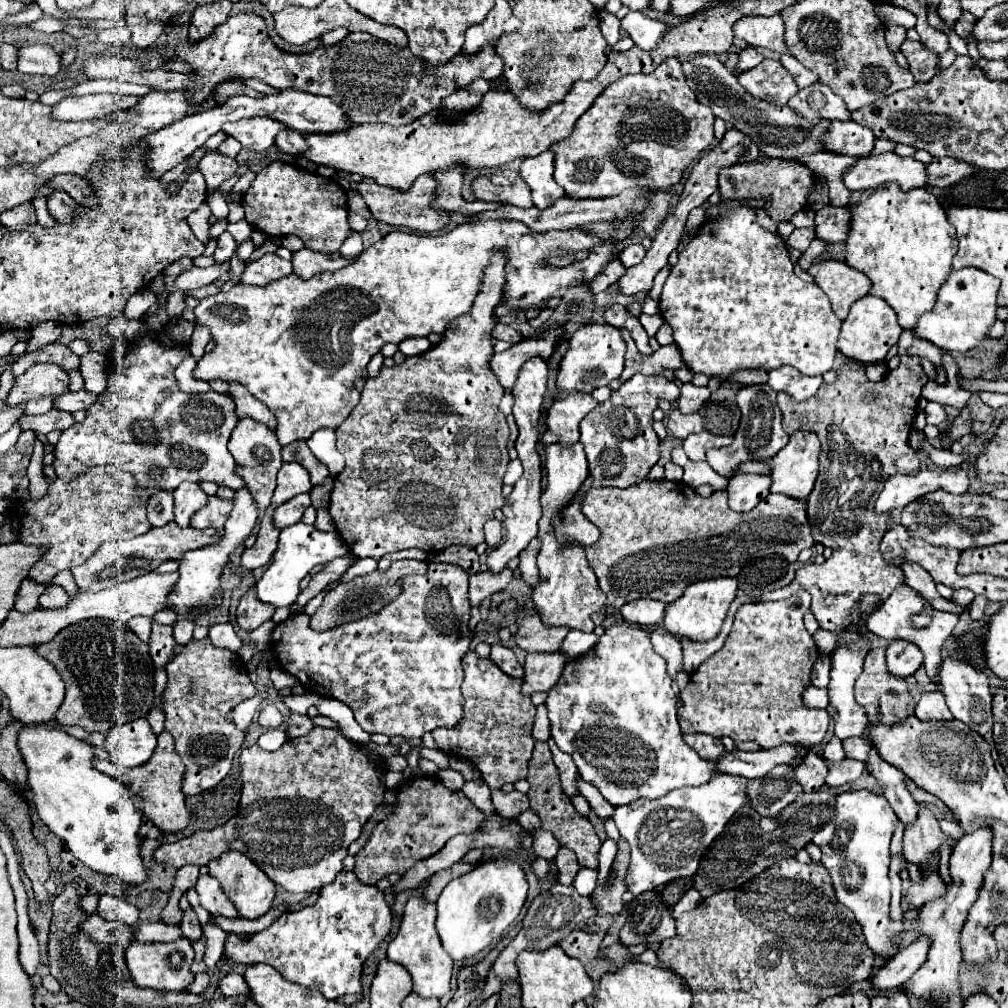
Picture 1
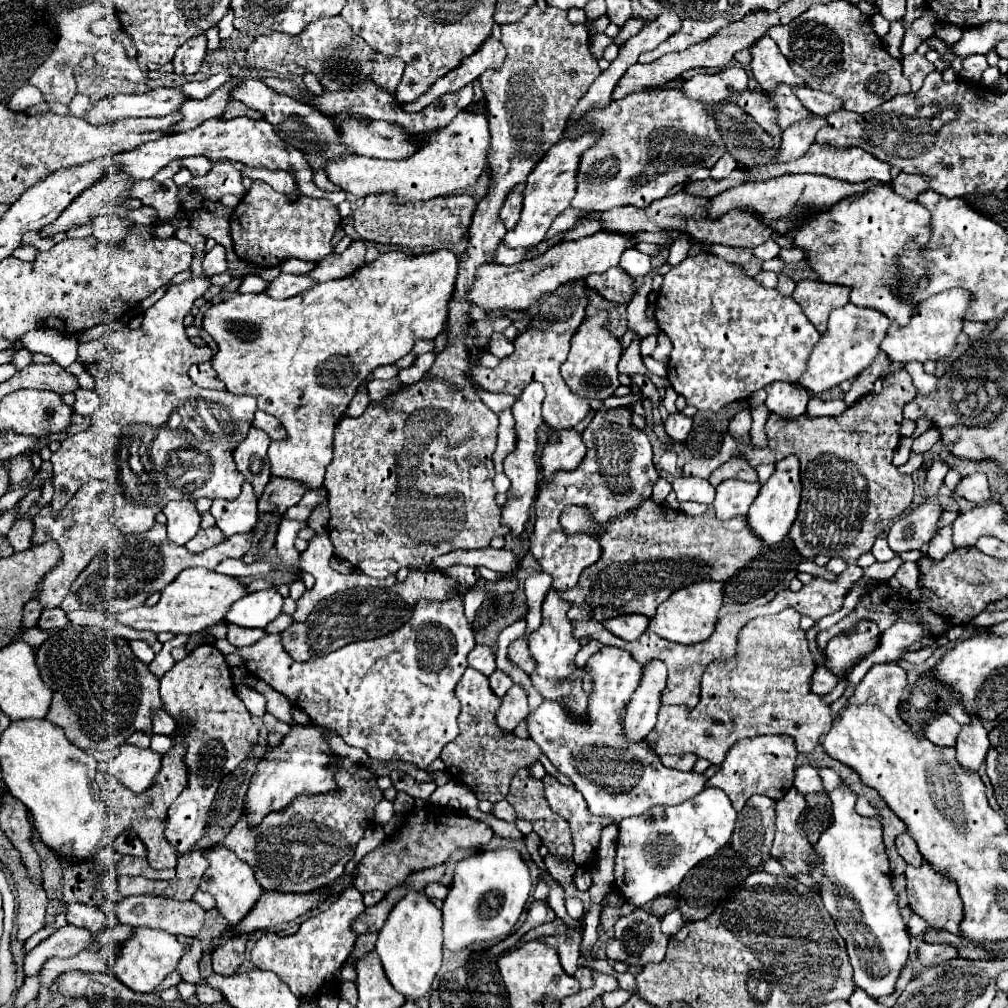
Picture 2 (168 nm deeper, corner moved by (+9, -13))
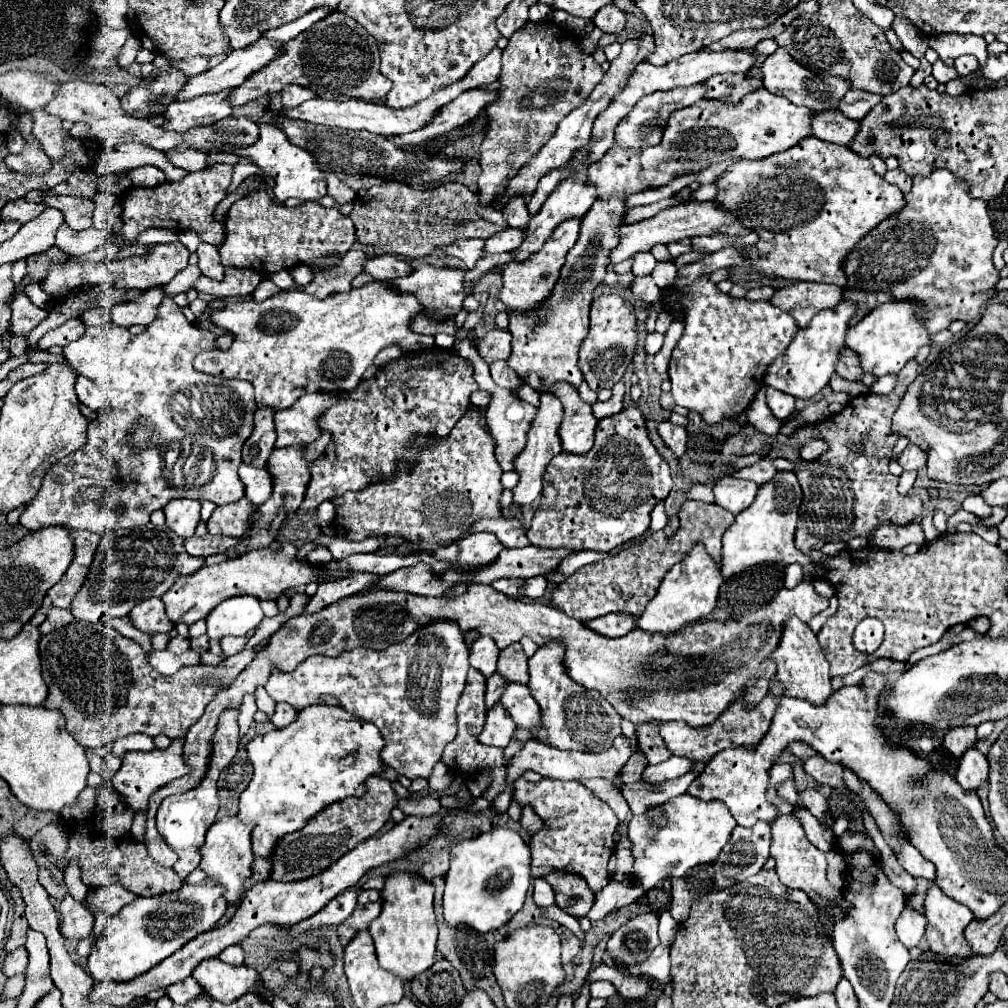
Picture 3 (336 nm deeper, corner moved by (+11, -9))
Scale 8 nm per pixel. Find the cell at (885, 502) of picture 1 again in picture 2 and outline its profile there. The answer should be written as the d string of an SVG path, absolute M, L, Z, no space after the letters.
M973 474L969 478L963 478L957 488L957 494L969 502L975 502L975 504L985 504L985 502L993 500L991 490L989 490L989 482L983 474Z

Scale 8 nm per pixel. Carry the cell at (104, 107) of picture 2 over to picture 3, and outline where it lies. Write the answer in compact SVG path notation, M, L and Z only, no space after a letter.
M259 40L249 48L231 52L229 58L219 66L187 78L183 88L177 92L177 100L191 100L203 94L217 94L231 86L239 86L247 78L247 74L253 74L267 62L271 62L271 58L279 54L279 48L281 44Z

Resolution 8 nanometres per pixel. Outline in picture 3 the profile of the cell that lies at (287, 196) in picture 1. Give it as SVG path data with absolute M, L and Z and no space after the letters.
M266 185L245 198L237 200L225 218L225 242L219 248L223 266L251 268L257 272L289 270L295 264L311 264L323 260L331 252L345 254L355 242L355 228L349 216L343 216L335 206L325 208L319 202L303 202L287 208L275 202L266 192Z

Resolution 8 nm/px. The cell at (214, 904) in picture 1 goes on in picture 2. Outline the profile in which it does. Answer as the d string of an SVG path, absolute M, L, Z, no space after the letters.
M227 934L227 938L223 938L223 944L211 954L213 970L223 976L235 974L245 960L245 944L247 944L247 938L243 934L241 936Z

